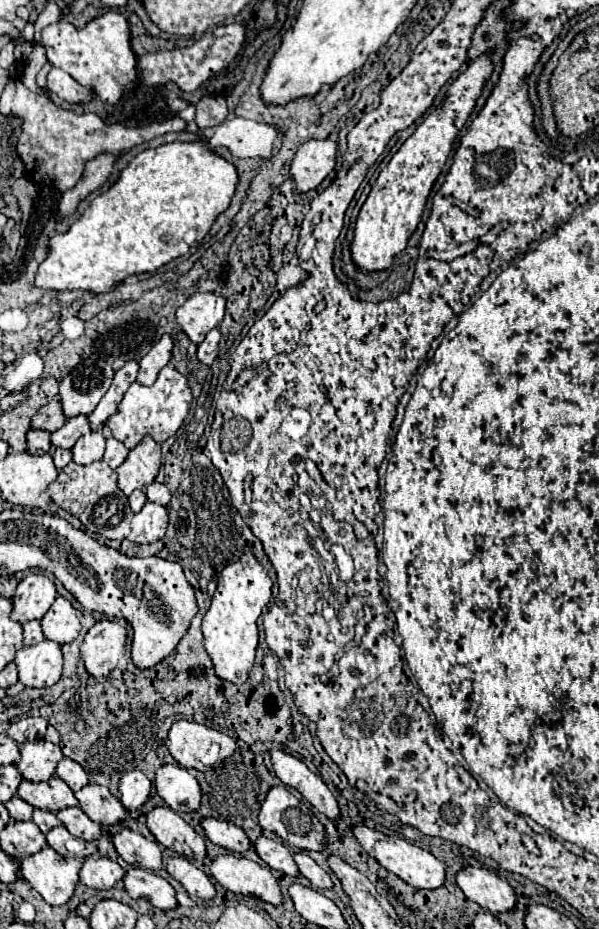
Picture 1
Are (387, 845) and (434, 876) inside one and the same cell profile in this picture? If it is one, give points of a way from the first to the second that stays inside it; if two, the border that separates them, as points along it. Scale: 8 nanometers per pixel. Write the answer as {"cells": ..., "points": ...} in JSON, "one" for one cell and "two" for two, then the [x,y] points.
{"cells":"one","points":[[415,870]]}

